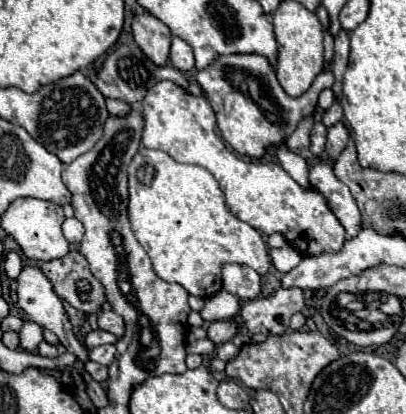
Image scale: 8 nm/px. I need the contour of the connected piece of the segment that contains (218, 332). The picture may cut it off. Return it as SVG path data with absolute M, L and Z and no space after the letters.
M234 319L228 321L214 321L208 327L208 339L212 339L216 345L230 341L236 333L240 333L240 323Z

